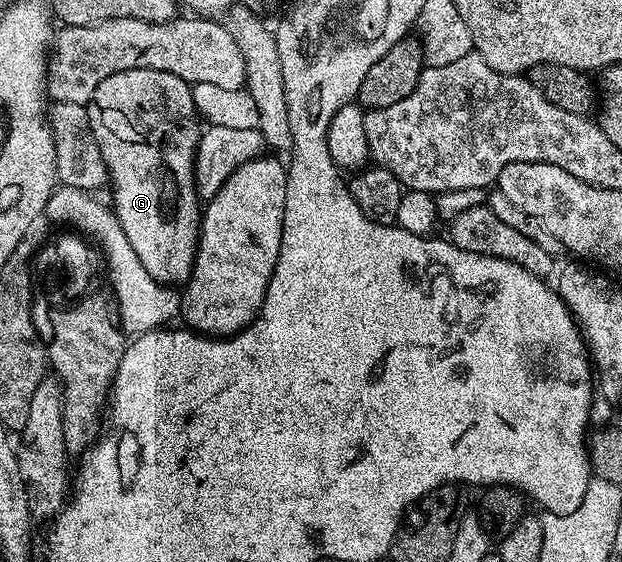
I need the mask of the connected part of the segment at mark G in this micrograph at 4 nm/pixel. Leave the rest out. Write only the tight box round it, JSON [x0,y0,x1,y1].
[86,68,200,286]

